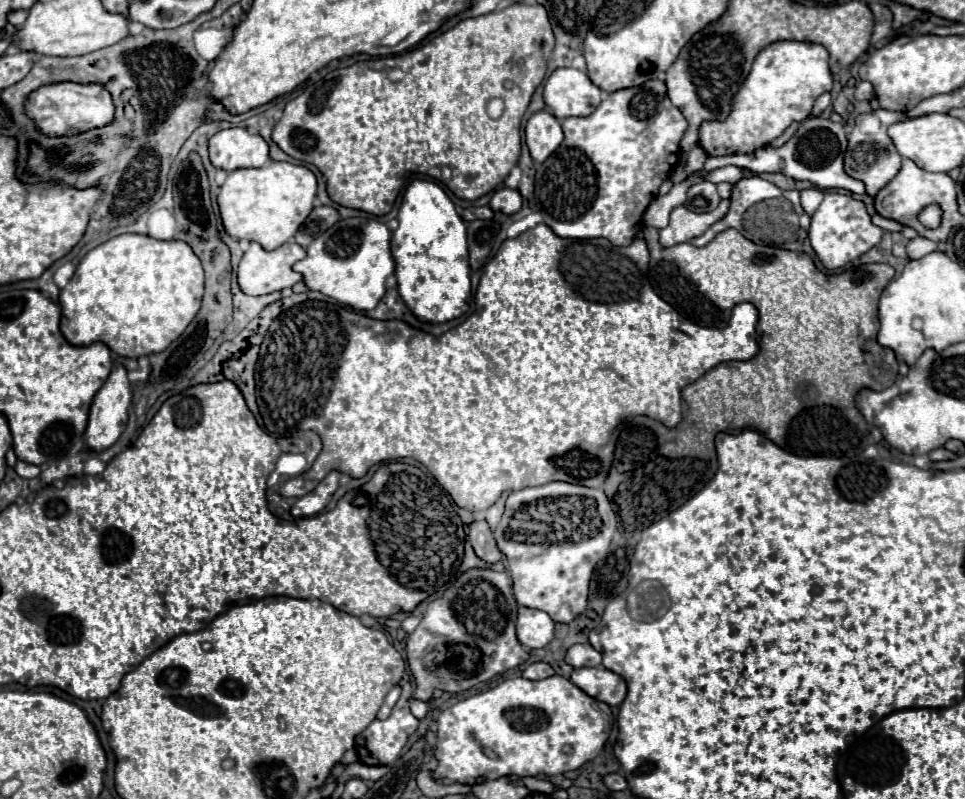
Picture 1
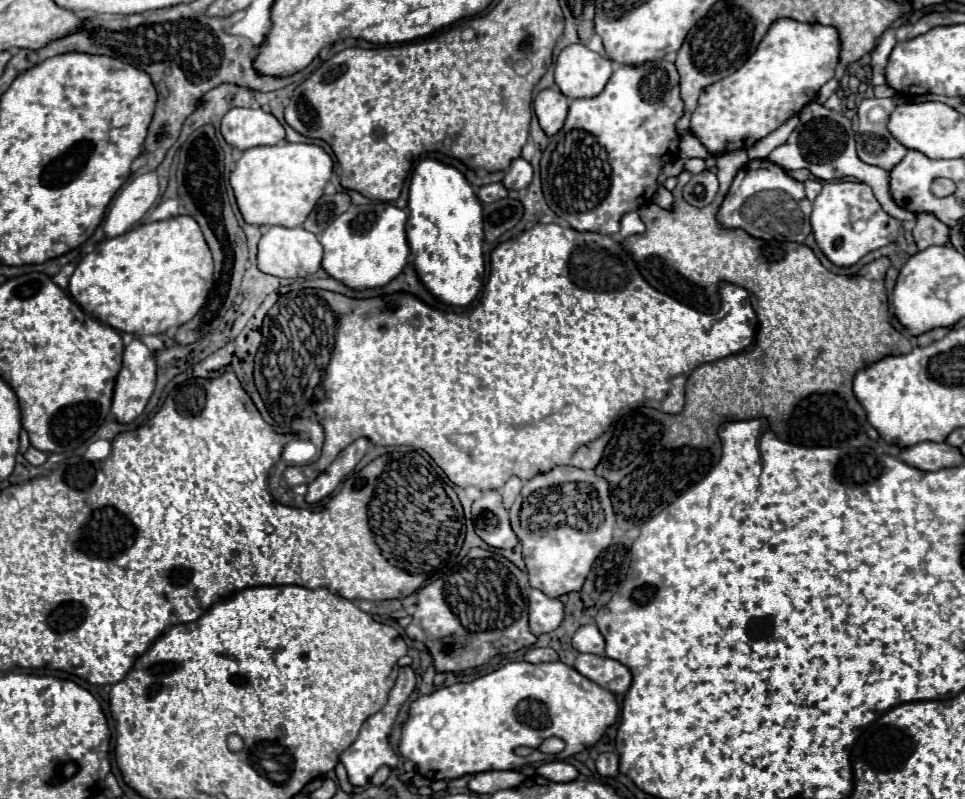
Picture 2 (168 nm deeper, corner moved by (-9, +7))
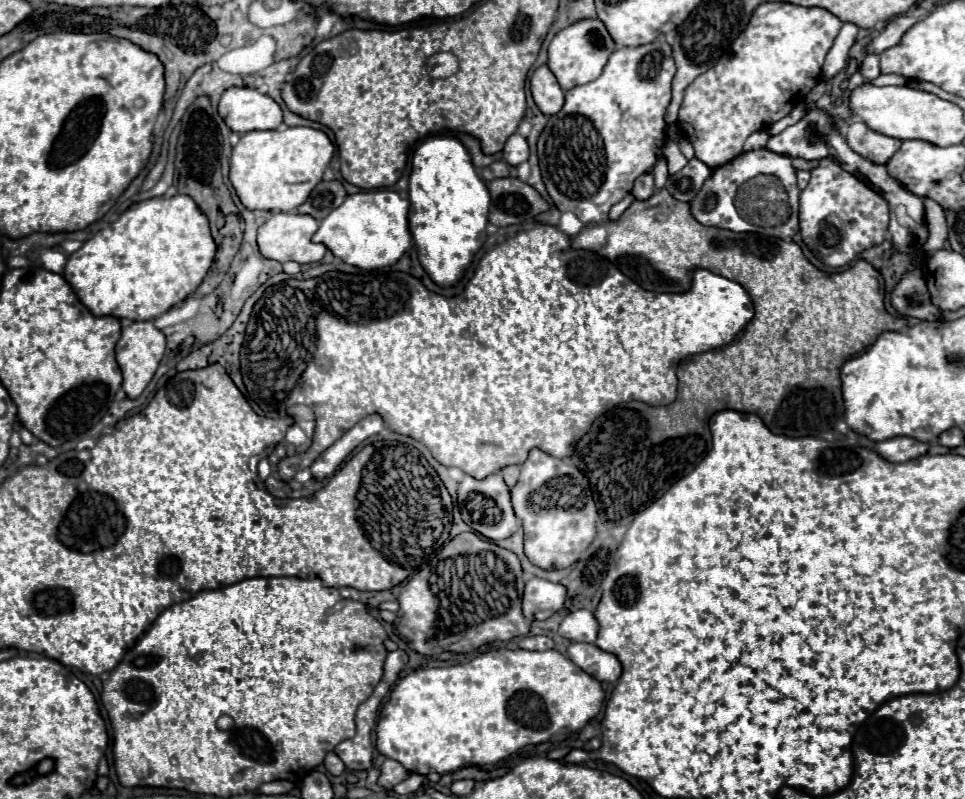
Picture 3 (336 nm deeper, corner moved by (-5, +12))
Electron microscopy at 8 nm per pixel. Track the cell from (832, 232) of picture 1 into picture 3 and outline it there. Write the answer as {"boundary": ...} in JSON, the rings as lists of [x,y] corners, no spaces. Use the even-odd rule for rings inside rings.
{"boundary":[[[822,158],[810,174],[808,186],[800,192],[800,236],[818,260],[840,268],[866,248],[884,242],[890,214],[882,194],[840,168],[832,158]]]}

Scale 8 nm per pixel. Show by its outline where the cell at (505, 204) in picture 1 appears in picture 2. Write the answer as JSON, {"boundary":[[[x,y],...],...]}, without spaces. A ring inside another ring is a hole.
{"boundary":[[[520,157],[512,161],[512,165],[506,169],[506,177],[502,183],[508,191],[520,191],[520,189],[526,189],[530,181],[532,181],[532,167],[528,161]]]}

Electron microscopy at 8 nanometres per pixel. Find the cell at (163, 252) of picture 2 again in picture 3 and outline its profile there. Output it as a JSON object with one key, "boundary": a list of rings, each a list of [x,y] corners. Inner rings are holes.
{"boundary":[[[176,194],[172,198],[158,196],[134,202],[118,216],[116,222],[110,222],[96,236],[86,240],[84,246],[68,258],[64,266],[64,278],[94,316],[154,320],[200,286],[208,268],[212,266],[214,254],[216,244],[210,234],[208,218],[200,214],[196,202],[192,202],[192,198],[186,194]]]}

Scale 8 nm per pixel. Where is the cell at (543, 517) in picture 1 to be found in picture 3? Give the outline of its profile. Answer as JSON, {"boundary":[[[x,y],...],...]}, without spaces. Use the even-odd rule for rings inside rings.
{"boundary":[[[538,448],[530,450],[528,460],[522,464],[520,478],[516,486],[512,488],[512,506],[516,516],[522,520],[524,526],[524,552],[526,556],[540,568],[566,568],[572,562],[576,562],[586,550],[594,536],[596,536],[596,520],[598,520],[598,510],[590,492],[590,482],[588,478],[568,460],[554,458]]]}

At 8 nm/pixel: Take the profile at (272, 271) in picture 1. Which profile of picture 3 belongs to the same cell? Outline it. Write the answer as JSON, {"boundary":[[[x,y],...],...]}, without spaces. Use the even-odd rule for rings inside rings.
{"boundary":[[[274,212],[258,230],[258,246],[262,256],[278,260],[278,262],[288,262],[294,260],[298,264],[312,264],[320,262],[326,254],[324,244],[314,244],[312,236],[318,230],[318,220],[312,218],[310,214],[292,214],[292,212]]]}

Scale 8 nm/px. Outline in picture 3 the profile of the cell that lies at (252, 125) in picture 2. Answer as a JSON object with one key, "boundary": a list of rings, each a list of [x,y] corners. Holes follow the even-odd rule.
{"boundary":[[[248,86],[224,90],[218,112],[228,128],[238,134],[250,130],[276,130],[282,126],[282,108],[268,94]]]}

